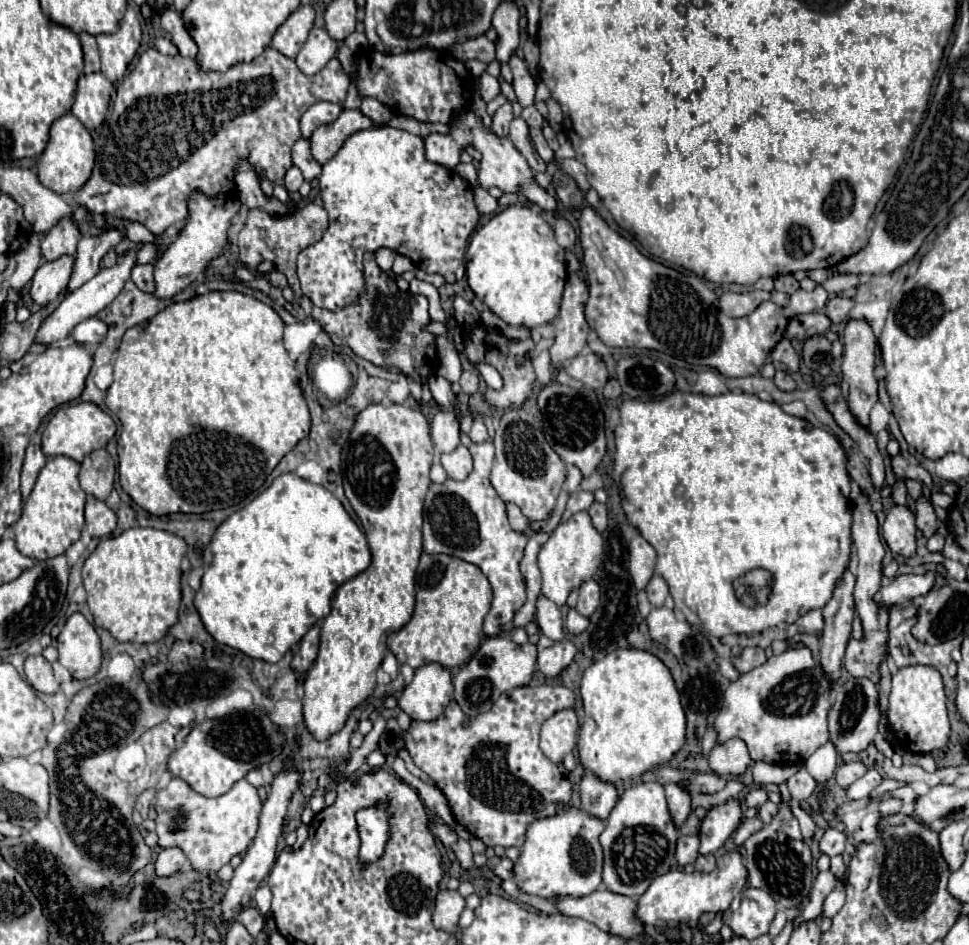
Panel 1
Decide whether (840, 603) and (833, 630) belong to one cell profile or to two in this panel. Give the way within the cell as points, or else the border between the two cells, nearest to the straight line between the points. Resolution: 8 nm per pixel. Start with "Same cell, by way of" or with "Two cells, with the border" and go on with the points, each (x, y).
Same cell, by way of (844, 614)

